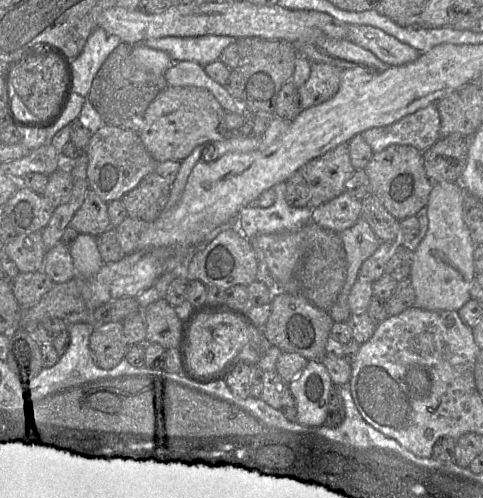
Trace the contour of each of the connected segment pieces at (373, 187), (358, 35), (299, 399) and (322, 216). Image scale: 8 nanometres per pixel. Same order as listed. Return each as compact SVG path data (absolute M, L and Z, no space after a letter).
M392 145L379 153L363 168L370 181L370 194L375 196L398 221L415 216L427 207L434 183L428 178L423 162L423 152L413 146Z
M349 24L347 40L370 51L389 67L412 63L421 54L383 30L367 25Z
M308 361L304 370L291 382L297 422L302 425L324 425L334 384L321 361Z
M347 192L312 210L311 222L339 233L352 227L361 218L361 200Z

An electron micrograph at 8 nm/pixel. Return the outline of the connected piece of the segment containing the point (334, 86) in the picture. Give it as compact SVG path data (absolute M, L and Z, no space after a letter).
M316 62L312 63L308 80L298 88L301 109L308 109L330 100L339 90L341 69Z

